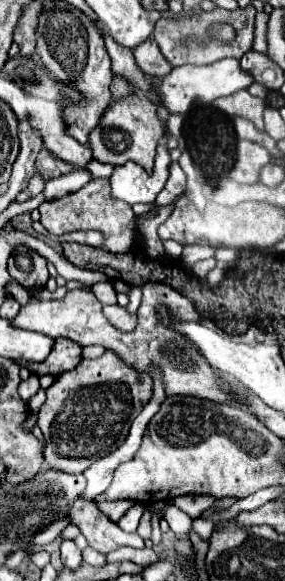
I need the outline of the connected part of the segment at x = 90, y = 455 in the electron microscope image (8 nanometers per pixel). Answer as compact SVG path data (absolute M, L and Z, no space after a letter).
M105 351L99 359L83 359L73 371L57 377L57 381L47 389L45 405L37 413L37 423L45 437L45 461L65 473L83 473L91 461L97 461L123 445L133 417L149 403L151 397L153 379L127 367L119 357L115 357L115 353Z

